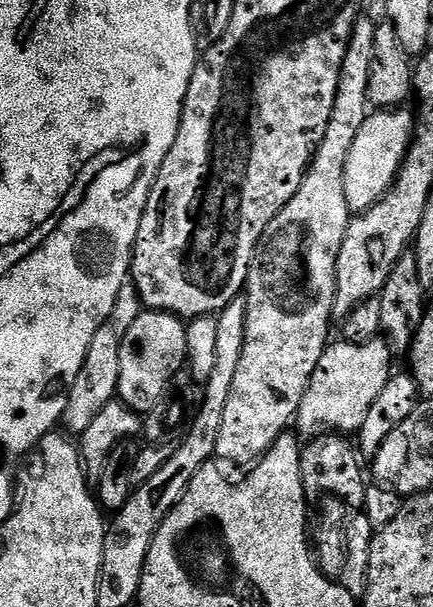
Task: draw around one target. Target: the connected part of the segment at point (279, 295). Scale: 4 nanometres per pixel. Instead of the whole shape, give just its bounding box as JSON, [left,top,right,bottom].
[218,17,378,464]

